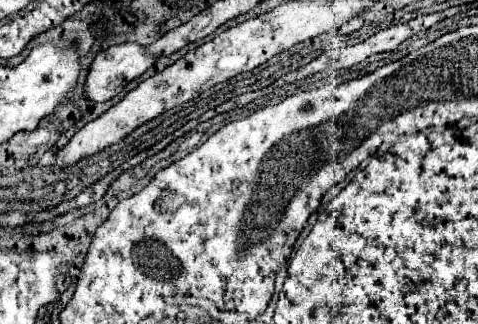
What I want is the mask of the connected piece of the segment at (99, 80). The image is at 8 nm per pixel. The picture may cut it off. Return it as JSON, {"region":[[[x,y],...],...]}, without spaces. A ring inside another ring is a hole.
{"region":[[[120,44],[120,46],[110,46],[108,50],[98,52],[98,56],[90,64],[90,70],[86,76],[84,98],[92,100],[92,102],[106,102],[106,100],[114,98],[116,94],[120,94],[124,90],[124,86],[128,82],[142,76],[154,62],[156,62],[156,56],[146,54],[146,48],[138,46],[138,44]]]}

